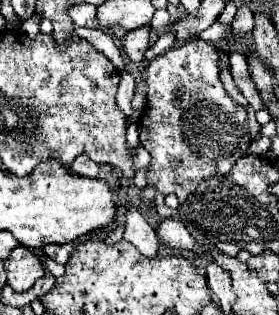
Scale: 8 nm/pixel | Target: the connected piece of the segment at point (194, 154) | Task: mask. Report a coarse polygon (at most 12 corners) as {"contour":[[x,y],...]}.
{"contour":[[202,39],[146,69],[148,183],[180,203],[252,141]]}

